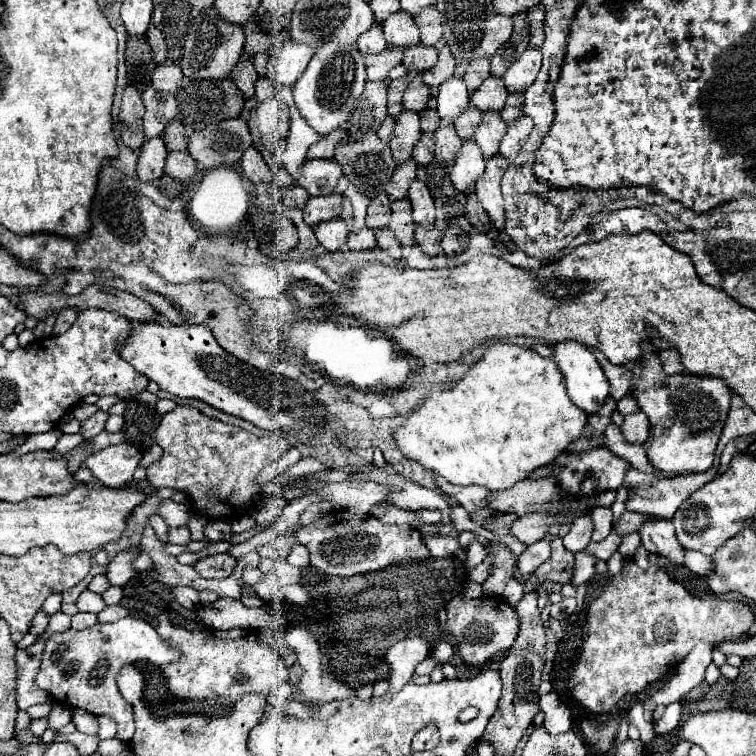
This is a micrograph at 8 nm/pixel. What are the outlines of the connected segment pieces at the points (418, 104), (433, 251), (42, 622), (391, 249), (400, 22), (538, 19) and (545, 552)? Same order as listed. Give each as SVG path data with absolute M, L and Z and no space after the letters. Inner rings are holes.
M418 74L406 88L404 92L404 98L402 98L402 104L404 104L404 110L410 110L410 112L422 112L426 108L430 100L430 88L424 84L422 76Z
M416 226L416 232L414 232L414 240L416 244L422 248L422 252L426 256L438 256L442 254L442 248L440 248L440 240L442 240L442 232L436 230L436 228L424 228L424 226Z
M38 612L38 614L34 616L34 620L32 620L30 632L32 632L32 634L42 634L42 632L46 630L46 626L48 626L48 614Z
M388 228L376 230L376 240L378 240L378 248L388 252L394 260L402 260L402 246Z
M404 10L392 14L382 24L388 48L410 48L420 44L420 32L414 24L414 18L408 16Z
M538 4L538 8L532 8L528 12L530 20L530 46L540 48L544 42L544 6Z
M544 538L536 544L530 544L526 548L526 552L518 558L518 570L524 578L528 578L532 572L536 572L536 568L540 564L544 564L550 558L550 540Z

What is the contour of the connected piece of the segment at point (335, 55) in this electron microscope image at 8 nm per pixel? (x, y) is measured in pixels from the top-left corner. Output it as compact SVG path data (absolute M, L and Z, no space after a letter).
M334 42L322 44L312 56L306 72L294 84L294 102L302 118L320 134L326 136L338 130L354 110L356 100L362 96L366 86L364 58L356 46L340 46Z

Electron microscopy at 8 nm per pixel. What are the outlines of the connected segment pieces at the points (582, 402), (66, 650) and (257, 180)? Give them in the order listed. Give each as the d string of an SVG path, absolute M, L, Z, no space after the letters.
M568 340L554 344L552 352L556 366L566 378L568 396L588 414L596 414L610 396L610 384L592 350Z
M126 616L114 624L96 624L86 630L66 630L54 634L46 642L42 668L38 672L36 684L46 690L54 700L70 704L72 708L82 708L94 716L110 716L118 724L118 738L124 742L132 740L134 716L132 706L120 696L116 686L116 674L126 662L149 661L156 666L174 662L180 652L170 648L160 640L156 628L144 620Z
M252 146L244 152L244 176L248 176L248 180L252 184L262 184L262 182L272 182L272 170L268 168L268 164L264 162L264 158L260 156L260 152Z

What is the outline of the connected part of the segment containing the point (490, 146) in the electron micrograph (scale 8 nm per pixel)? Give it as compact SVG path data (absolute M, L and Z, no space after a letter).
M484 112L482 114L482 122L474 134L474 142L480 146L486 160L492 158L494 154L498 154L498 146L500 146L500 140L502 140L506 128L508 126L500 118L498 112Z

